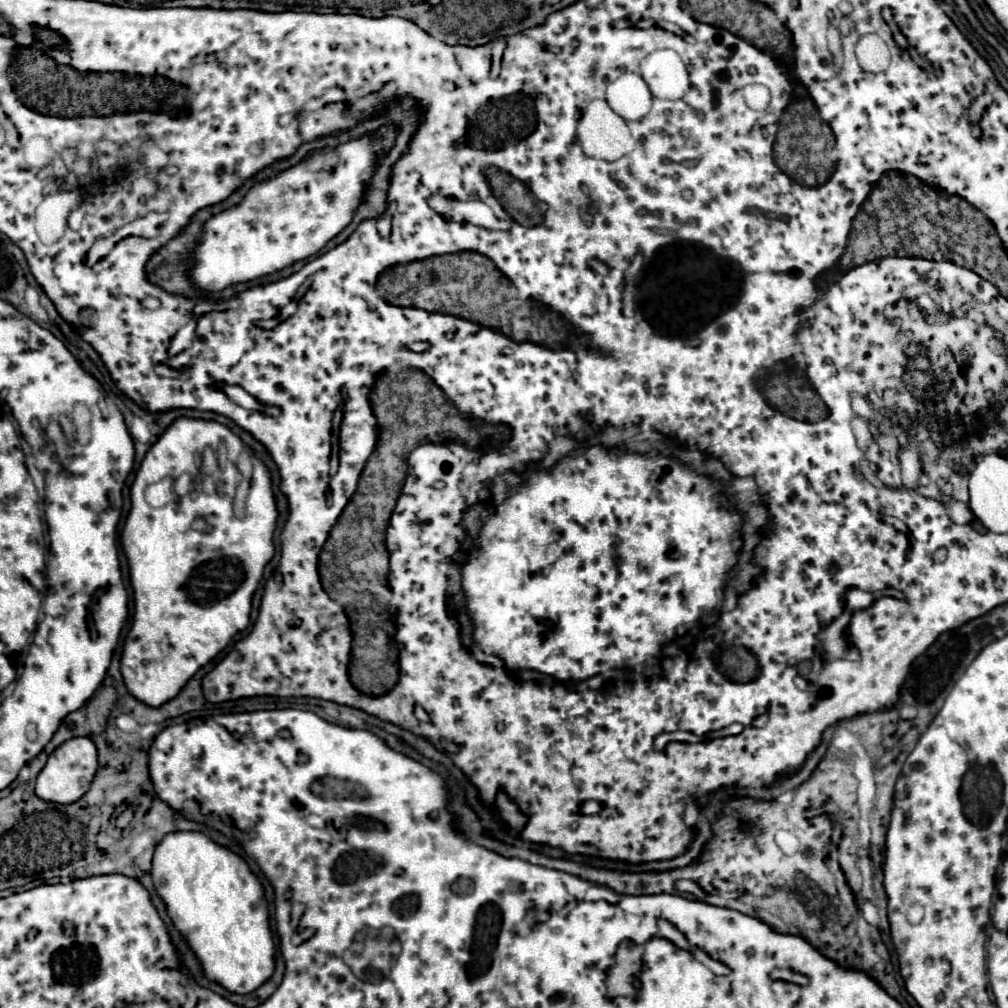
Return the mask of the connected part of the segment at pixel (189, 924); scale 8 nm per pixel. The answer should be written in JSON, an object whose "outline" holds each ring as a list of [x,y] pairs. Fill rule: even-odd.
{"outline":[[[172,832],[158,842],[150,876],[158,896],[166,904],[168,916],[172,918],[176,930],[186,938],[188,946],[194,950],[208,980],[222,984],[230,992],[250,994],[272,976],[274,940],[268,924],[268,904],[258,878],[238,854],[218,846],[202,832]]]}

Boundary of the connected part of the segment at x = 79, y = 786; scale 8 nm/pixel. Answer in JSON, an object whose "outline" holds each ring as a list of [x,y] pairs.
{"outline":[[[70,738],[50,754],[46,766],[38,774],[36,796],[46,802],[72,804],[90,790],[92,778],[96,774],[96,766],[98,766],[98,758],[96,758],[94,742],[90,738]]]}

